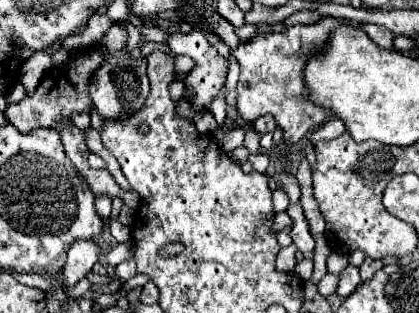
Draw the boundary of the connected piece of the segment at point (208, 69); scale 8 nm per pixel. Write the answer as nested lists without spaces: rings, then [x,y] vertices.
[[[199,30],[189,34],[173,34],[167,44],[171,54],[185,54],[193,58],[195,68],[185,76],[185,86],[195,92],[193,108],[209,112],[211,100],[221,92],[227,76],[227,60],[207,44]]]

